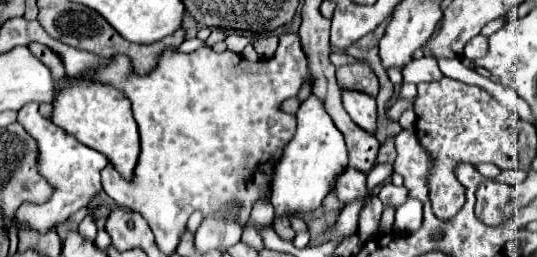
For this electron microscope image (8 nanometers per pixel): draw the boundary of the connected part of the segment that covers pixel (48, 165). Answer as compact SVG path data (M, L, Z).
M35 102L25 104L17 112L17 122L37 142L37 148L39 148L37 168L39 168L39 174L43 174L43 178L51 182L51 190L53 190L51 198L43 204L21 204L17 212L17 220L19 220L19 226L29 224L39 232L47 232L49 228L63 223L79 208L87 206L93 200L93 196L101 192L101 170L109 164L109 160L101 152L91 150L89 146L81 144L77 138L71 138L67 132L63 132L61 128L45 120L39 112L39 104Z

